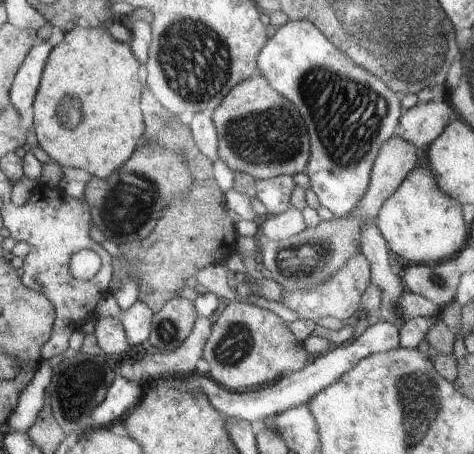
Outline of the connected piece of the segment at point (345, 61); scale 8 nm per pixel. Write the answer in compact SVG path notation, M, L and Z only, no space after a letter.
M304 19L289 20L278 28L263 46L257 66L258 73L267 78L276 92L292 98L292 104L300 106L300 114L306 120L306 130L312 134L312 162L308 162L305 170L310 178L311 190L321 206L331 210L336 217L347 217L366 194L378 154L384 144L394 137L399 118L403 116L396 94L380 78L356 66L350 56L342 52L319 27Z

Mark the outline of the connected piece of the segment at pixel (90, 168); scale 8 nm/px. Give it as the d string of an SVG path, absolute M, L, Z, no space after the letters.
M85 22L77 24L72 30L64 35L64 39L59 44L53 46L53 49L48 55L44 70L41 74L39 87L35 94L33 102L33 127L36 132L40 148L48 154L53 162L58 163L61 167L70 166L72 168L82 168L88 174L97 176L101 179L107 179L115 170L120 169L123 164L132 156L144 134L144 122L142 122L142 110L140 110L140 98L142 98L142 88L140 88L140 80L138 80L138 60L134 60L130 52L130 46L124 42L116 42L108 32L106 26L89 26Z

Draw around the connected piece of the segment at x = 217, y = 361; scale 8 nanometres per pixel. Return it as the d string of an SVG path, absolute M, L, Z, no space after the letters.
M230 301L227 305L204 343L203 358L210 365L208 377L228 390L244 392L269 385L305 367L309 354L303 341L295 338L278 315L247 301Z

